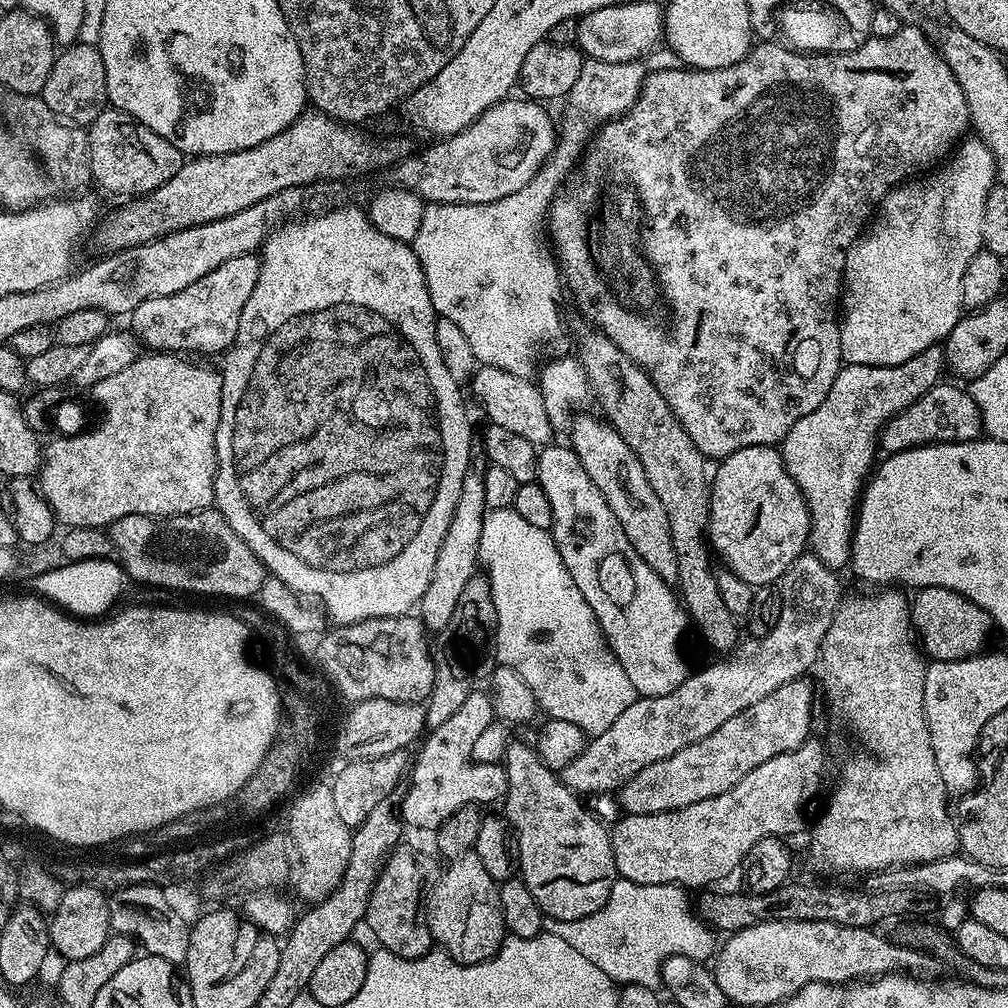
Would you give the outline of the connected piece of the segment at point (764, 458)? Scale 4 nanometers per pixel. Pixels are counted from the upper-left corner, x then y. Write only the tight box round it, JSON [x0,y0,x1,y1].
[707,444,812,586]

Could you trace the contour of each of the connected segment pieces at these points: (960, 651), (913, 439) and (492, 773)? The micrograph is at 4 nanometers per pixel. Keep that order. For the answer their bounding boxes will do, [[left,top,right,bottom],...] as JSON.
[[910,588,994,660],[879,384,984,454],[399,690,508,829]]

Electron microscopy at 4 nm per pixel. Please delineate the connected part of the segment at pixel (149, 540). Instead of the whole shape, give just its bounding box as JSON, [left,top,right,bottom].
[110,510,266,602]

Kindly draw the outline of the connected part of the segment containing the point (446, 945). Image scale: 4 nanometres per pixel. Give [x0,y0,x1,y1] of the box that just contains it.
[426,851,506,964]

